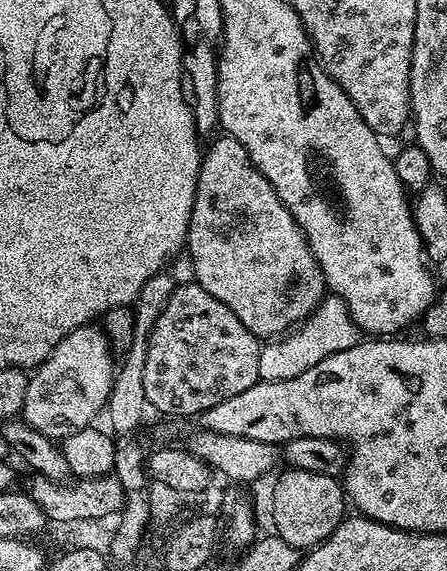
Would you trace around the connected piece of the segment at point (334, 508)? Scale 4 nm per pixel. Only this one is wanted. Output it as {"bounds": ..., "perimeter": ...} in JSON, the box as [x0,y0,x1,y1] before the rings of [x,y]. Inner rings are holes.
{"bounds":[272,469,348,549],"perimeter":[[[286,469],[275,481],[272,496],[272,531],[299,549],[317,547],[347,518],[348,496],[335,476],[308,473],[304,469]]]}

